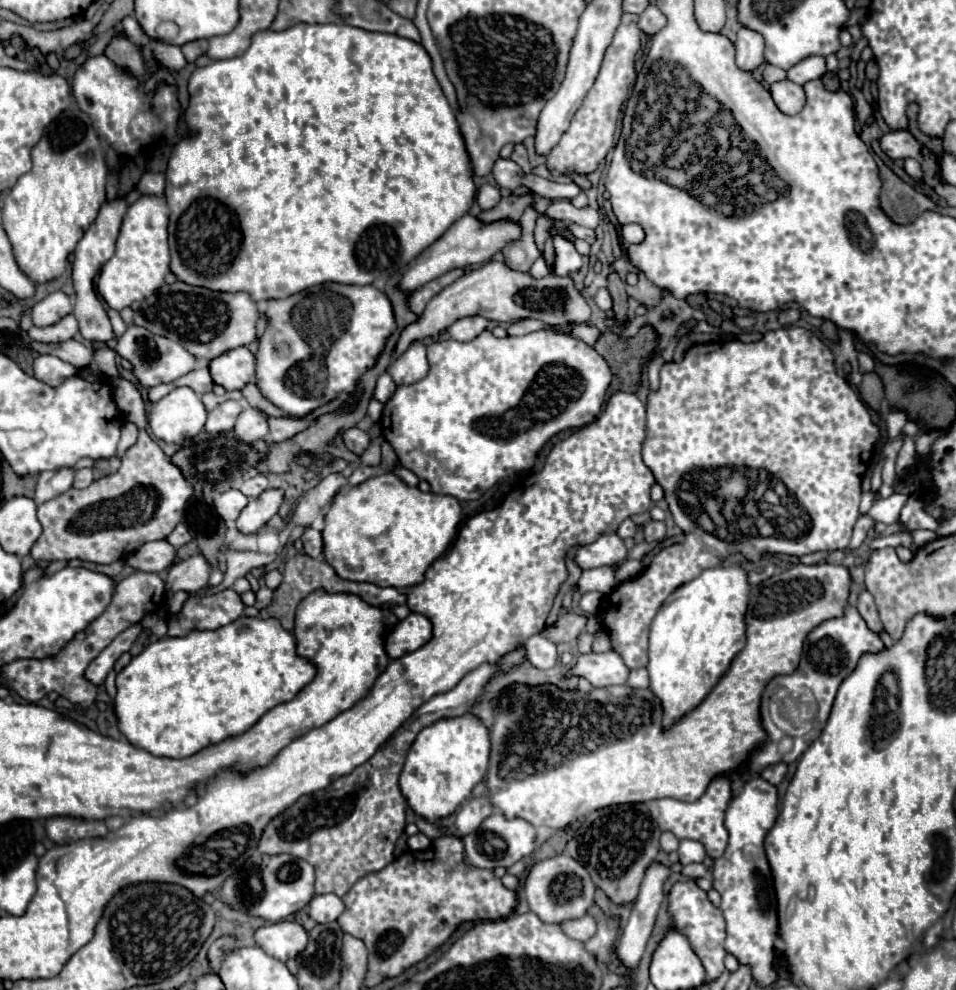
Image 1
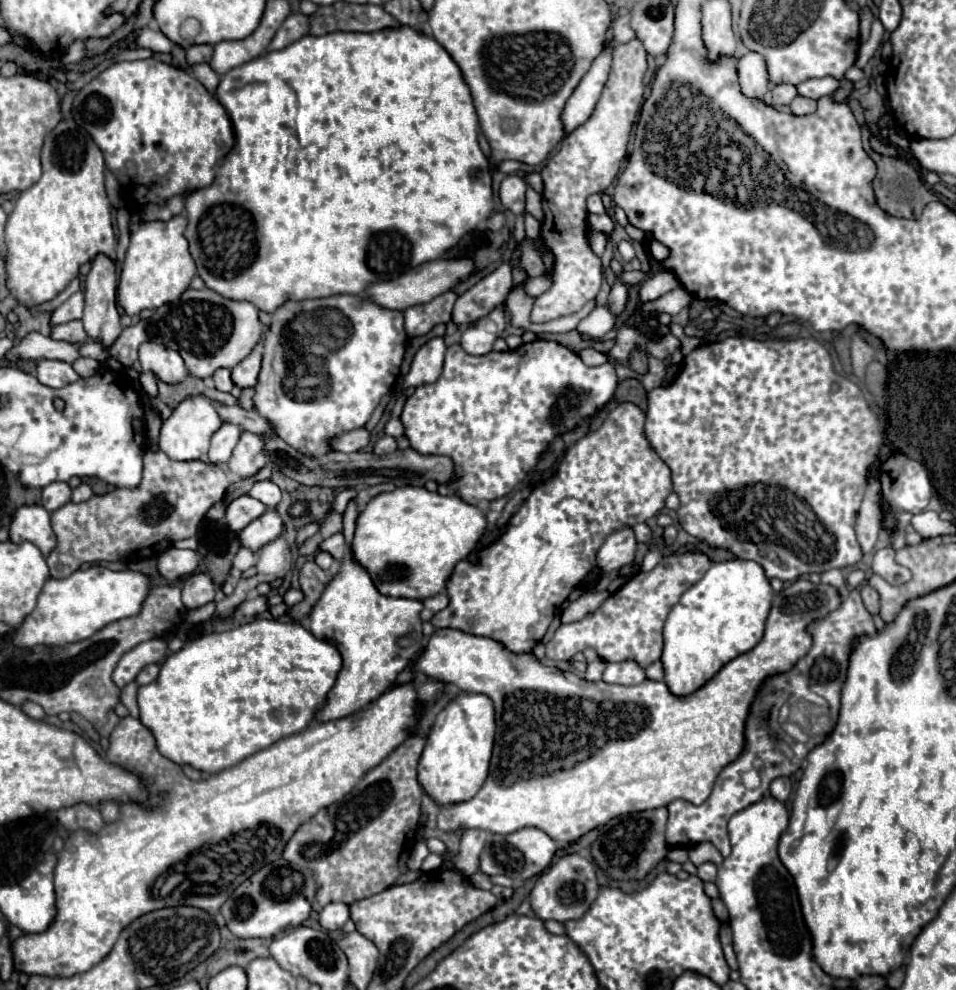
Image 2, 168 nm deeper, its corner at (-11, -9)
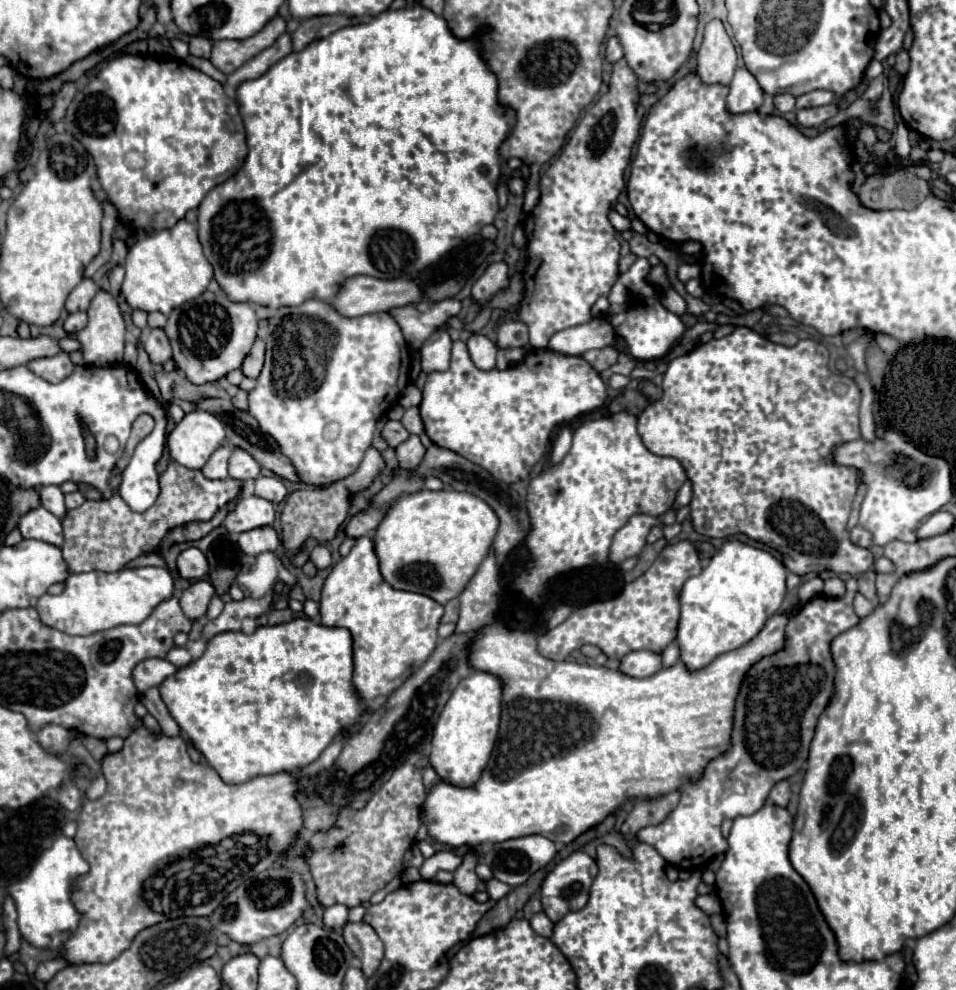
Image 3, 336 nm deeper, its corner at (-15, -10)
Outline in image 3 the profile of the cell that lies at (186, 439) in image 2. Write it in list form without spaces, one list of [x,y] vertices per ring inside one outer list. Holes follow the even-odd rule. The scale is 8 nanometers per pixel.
[[[194,410],[168,436],[168,450],[178,464],[200,470],[212,452],[224,444],[224,426],[210,412]]]

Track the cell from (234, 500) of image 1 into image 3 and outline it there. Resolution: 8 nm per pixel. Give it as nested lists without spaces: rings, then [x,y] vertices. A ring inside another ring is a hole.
[[[248,496],[236,502],[236,508],[228,512],[230,516],[224,518],[224,526],[230,532],[246,532],[260,526],[270,526],[274,522],[274,504],[258,498]]]

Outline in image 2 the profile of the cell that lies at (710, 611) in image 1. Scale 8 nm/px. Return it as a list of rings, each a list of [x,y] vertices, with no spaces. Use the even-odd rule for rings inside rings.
[[[754,561],[714,563],[672,607],[664,623],[664,681],[672,695],[692,695],[726,663],[750,651],[764,635],[764,623],[772,605],[772,589],[764,569]]]

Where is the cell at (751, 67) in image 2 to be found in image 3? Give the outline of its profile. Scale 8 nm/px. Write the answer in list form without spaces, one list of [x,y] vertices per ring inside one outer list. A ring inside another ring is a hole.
[[[738,68],[730,86],[728,86],[728,96],[726,96],[726,108],[730,114],[744,114],[758,110],[762,104],[764,92],[758,86],[756,78],[746,70]]]

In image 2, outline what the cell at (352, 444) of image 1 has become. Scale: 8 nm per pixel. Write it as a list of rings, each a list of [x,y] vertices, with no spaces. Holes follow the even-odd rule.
[[[388,435],[380,437],[380,439],[376,441],[376,445],[374,445],[374,453],[376,453],[376,455],[388,455],[388,453],[392,453],[392,451],[396,451],[396,441],[394,441],[392,437],[388,437]]]

